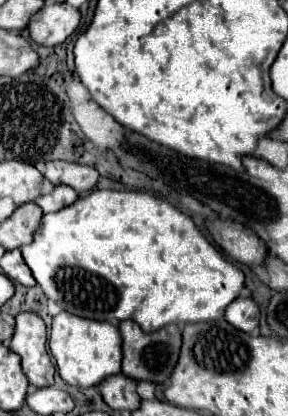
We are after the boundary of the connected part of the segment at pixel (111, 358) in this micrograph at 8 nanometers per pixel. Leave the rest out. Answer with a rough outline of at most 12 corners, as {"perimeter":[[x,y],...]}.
{"perimeter":[[54,316],[50,354],[60,378],[98,386],[120,372],[114,324]]}

